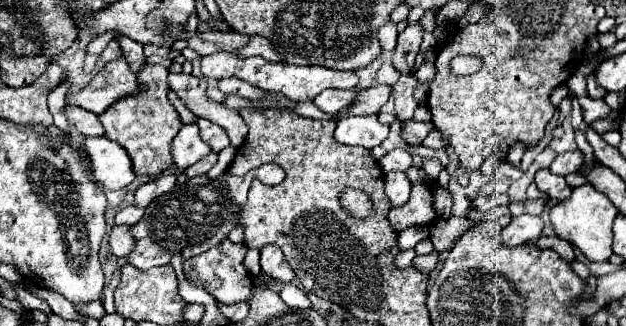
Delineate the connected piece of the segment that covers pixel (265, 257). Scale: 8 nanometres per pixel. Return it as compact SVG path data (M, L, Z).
M265 245L261 247L261 269L263 273L267 273L269 277L289 283L295 279L293 269L289 267L287 259L283 257L283 251L277 245Z

